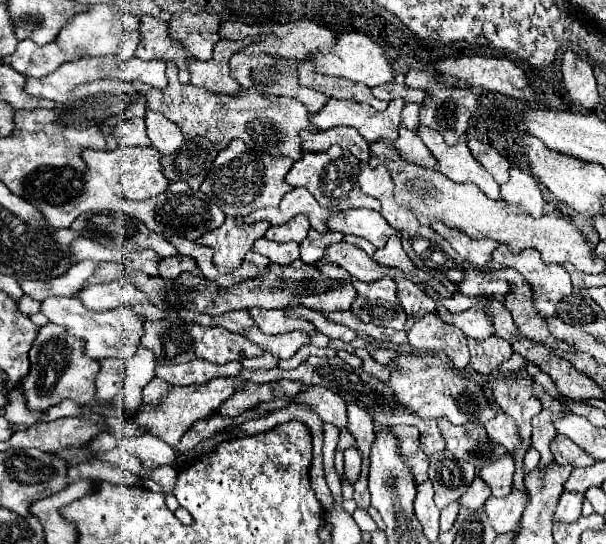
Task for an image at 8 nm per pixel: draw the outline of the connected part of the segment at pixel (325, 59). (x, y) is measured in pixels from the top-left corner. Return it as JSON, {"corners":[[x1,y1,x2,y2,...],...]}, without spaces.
{"corners":[[345,32,339,36,339,44,335,46,333,52,329,54,315,54,313,62,319,66,319,70,323,70,323,74,329,76,341,76,347,78,351,82,363,82,369,88,379,86,383,82,393,82,395,74,393,74,393,66,387,60,385,50,367,34,363,32]]}

